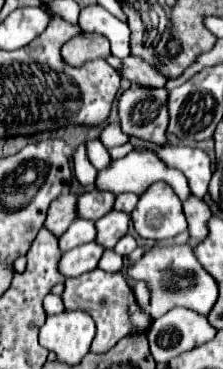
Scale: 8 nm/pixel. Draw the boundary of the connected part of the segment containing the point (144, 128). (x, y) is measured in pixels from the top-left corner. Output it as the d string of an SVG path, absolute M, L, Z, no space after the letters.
M131 86L119 98L119 116L121 130L127 136L137 136L159 146L167 144L167 136L163 132L163 124L169 122L165 88Z

